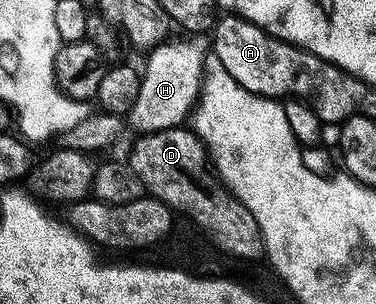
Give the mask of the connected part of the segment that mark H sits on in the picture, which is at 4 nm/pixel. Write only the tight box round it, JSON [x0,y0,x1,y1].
[125,37,207,134]

